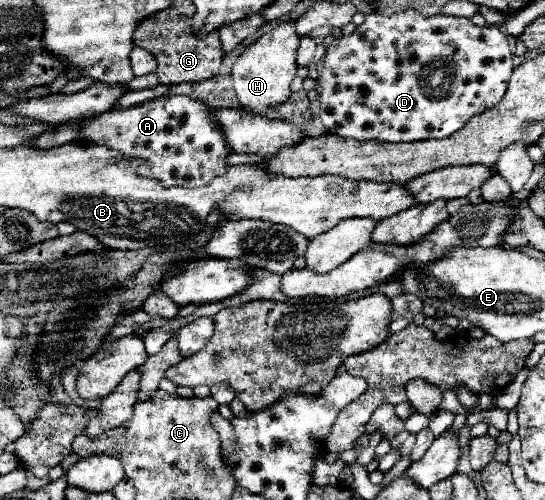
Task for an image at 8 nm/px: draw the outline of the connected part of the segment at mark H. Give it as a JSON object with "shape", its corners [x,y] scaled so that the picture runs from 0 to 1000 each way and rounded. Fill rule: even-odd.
{"shape":[[[519,40],[516,48],[501,52],[497,64],[483,68],[475,80],[457,88],[439,108],[439,116],[428,128],[424,156],[428,156],[431,188],[442,204],[442,216],[450,216],[453,224],[483,228],[497,208],[512,208],[530,196],[530,188],[534,188],[530,172],[534,172],[538,156],[545,152],[541,104],[545,104],[549,80],[552,80],[552,72],[541,60],[541,44]]]}

